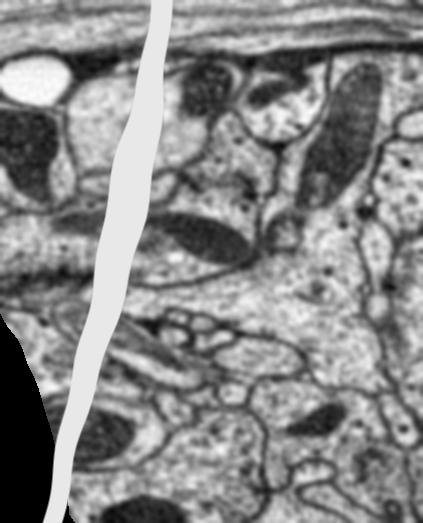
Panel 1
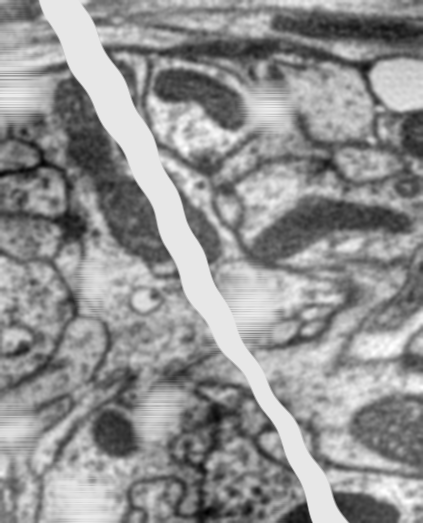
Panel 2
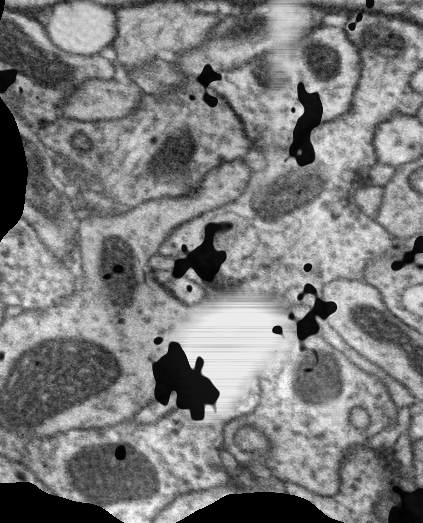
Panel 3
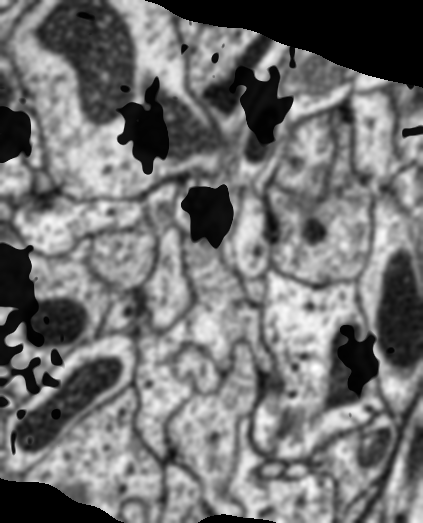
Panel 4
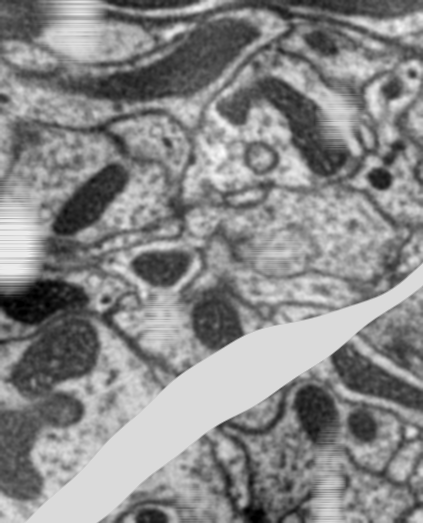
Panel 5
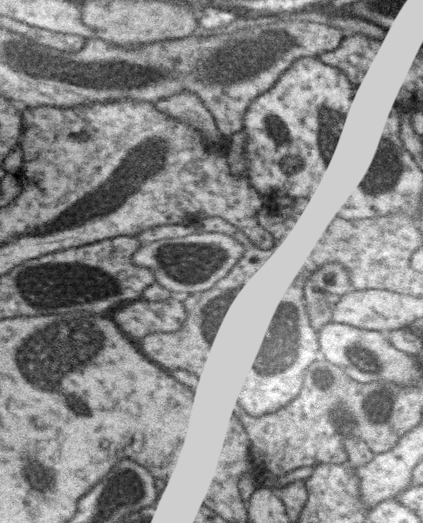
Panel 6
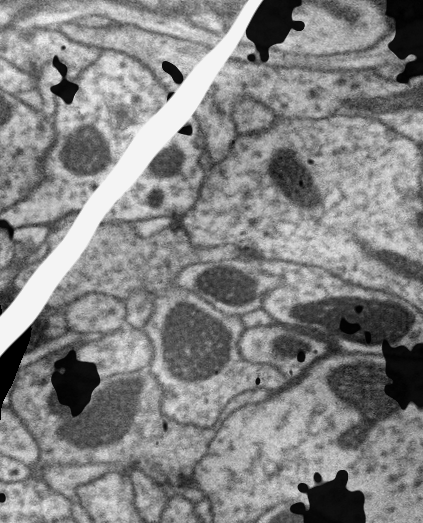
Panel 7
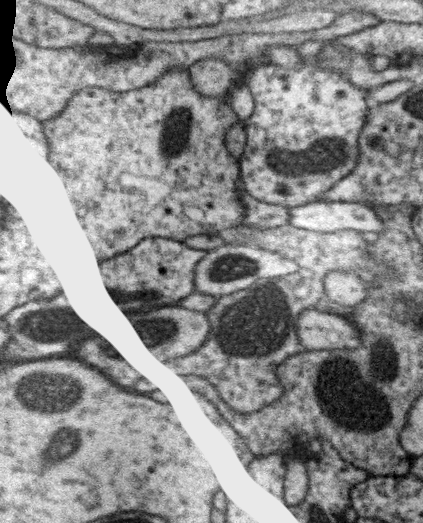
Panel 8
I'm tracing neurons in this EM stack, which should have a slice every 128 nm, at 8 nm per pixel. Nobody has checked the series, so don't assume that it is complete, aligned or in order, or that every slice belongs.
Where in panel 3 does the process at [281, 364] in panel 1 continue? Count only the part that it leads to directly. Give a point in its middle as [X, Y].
[123, 340]

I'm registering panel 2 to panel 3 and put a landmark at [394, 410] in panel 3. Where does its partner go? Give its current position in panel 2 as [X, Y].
[33, 450]

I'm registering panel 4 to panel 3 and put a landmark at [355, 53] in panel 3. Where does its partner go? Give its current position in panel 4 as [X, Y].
[359, 416]

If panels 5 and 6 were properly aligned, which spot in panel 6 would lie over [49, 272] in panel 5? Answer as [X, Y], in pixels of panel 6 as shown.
[62, 256]

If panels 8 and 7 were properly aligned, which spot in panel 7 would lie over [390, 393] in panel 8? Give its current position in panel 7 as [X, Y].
[51, 408]

